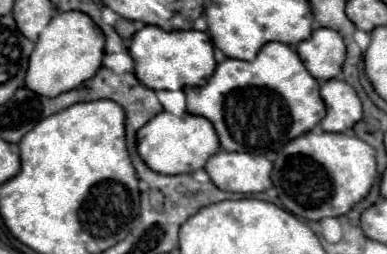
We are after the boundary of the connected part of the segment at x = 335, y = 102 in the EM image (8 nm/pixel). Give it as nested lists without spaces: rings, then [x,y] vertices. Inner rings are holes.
[[[332,78],[324,82],[320,96],[326,104],[326,118],[320,122],[324,132],[346,132],[362,120],[362,102],[356,90],[344,80]]]

